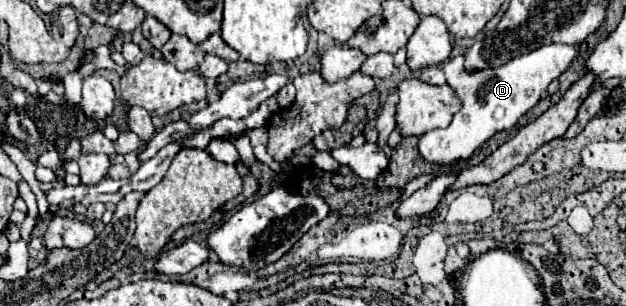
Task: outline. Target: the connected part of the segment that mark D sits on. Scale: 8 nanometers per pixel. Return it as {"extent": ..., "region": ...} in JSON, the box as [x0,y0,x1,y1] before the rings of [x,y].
{"extent":[420,43,578,163],"region":[[[550,43],[536,51],[530,51],[498,69],[482,69],[478,73],[464,71],[464,57],[456,55],[442,65],[446,81],[454,87],[458,97],[462,97],[462,109],[454,115],[446,129],[434,129],[420,137],[420,155],[430,163],[452,163],[458,159],[468,159],[484,141],[488,141],[496,131],[510,129],[518,119],[532,109],[548,91],[548,85],[558,79],[578,57],[578,45]]]}

